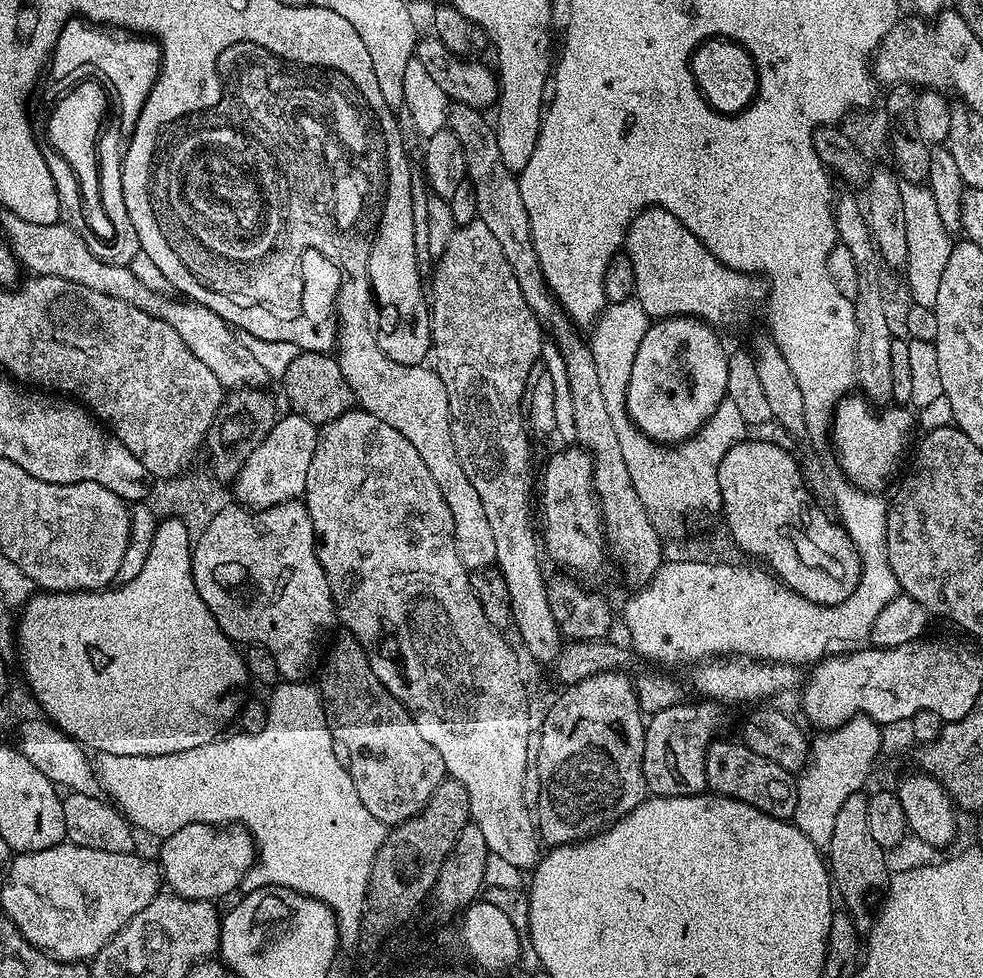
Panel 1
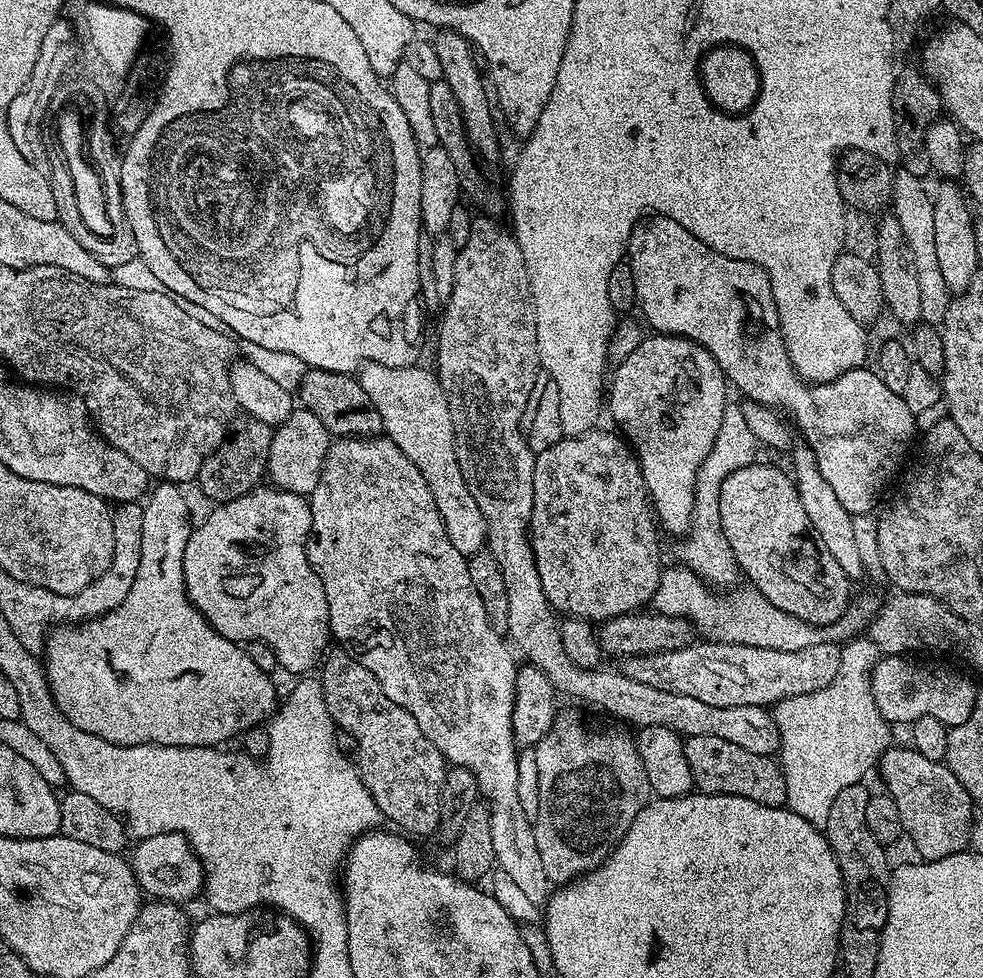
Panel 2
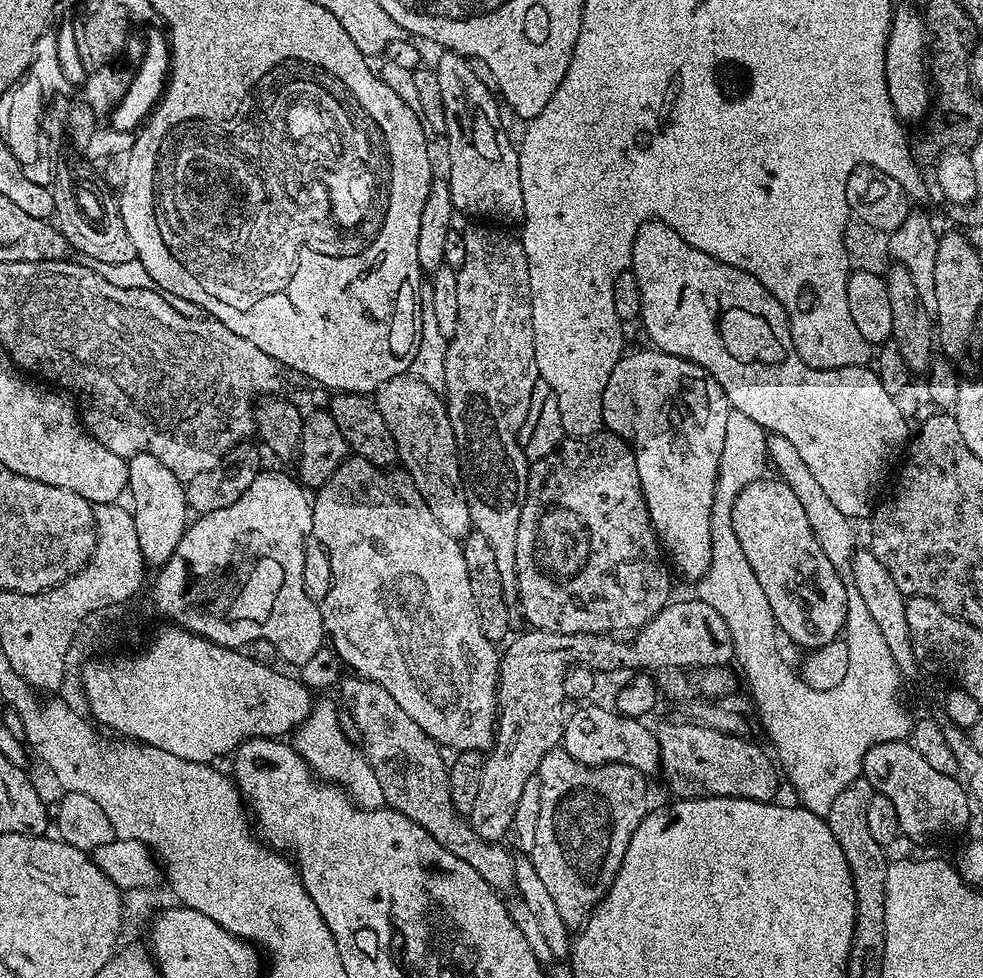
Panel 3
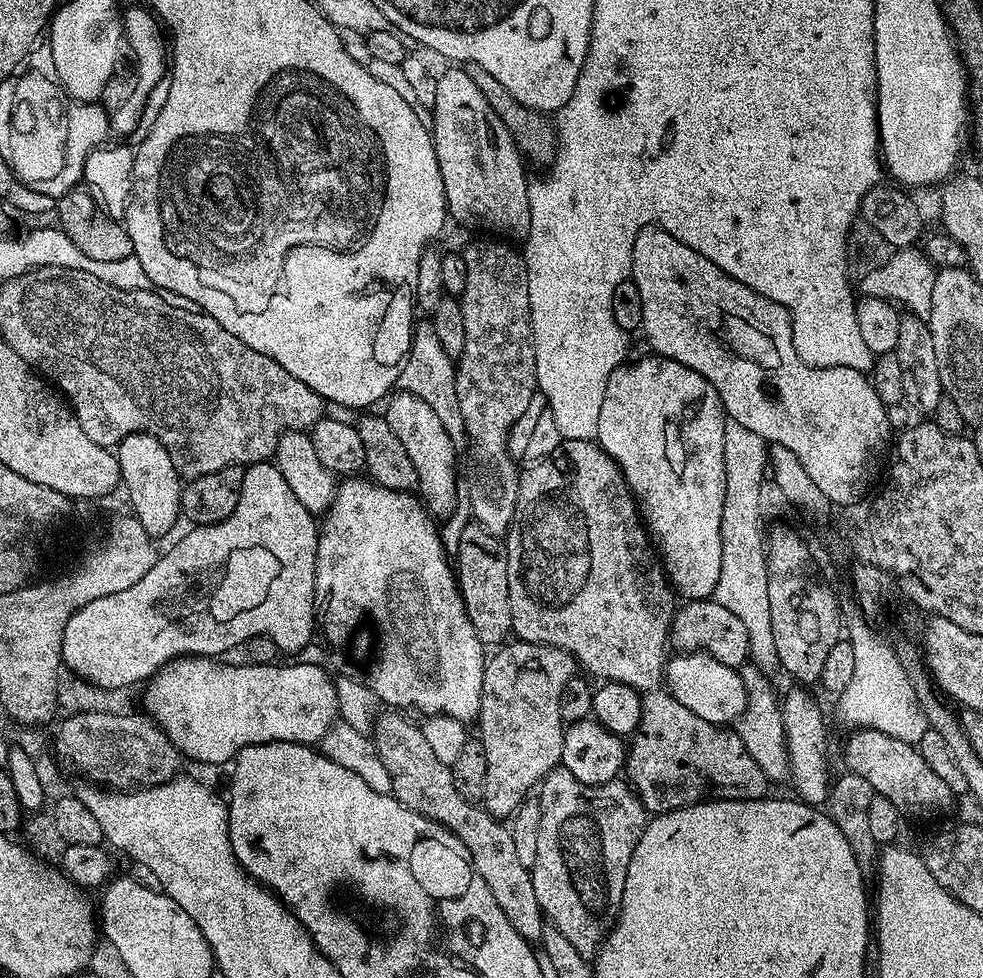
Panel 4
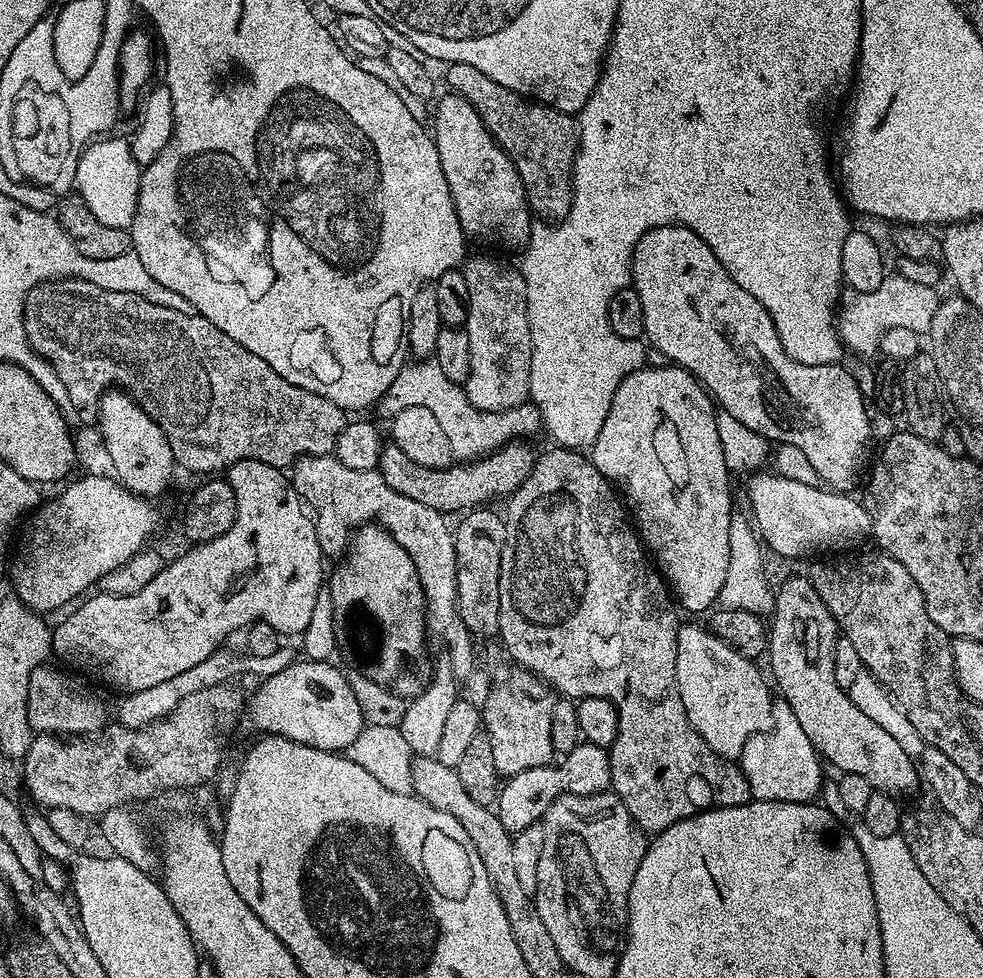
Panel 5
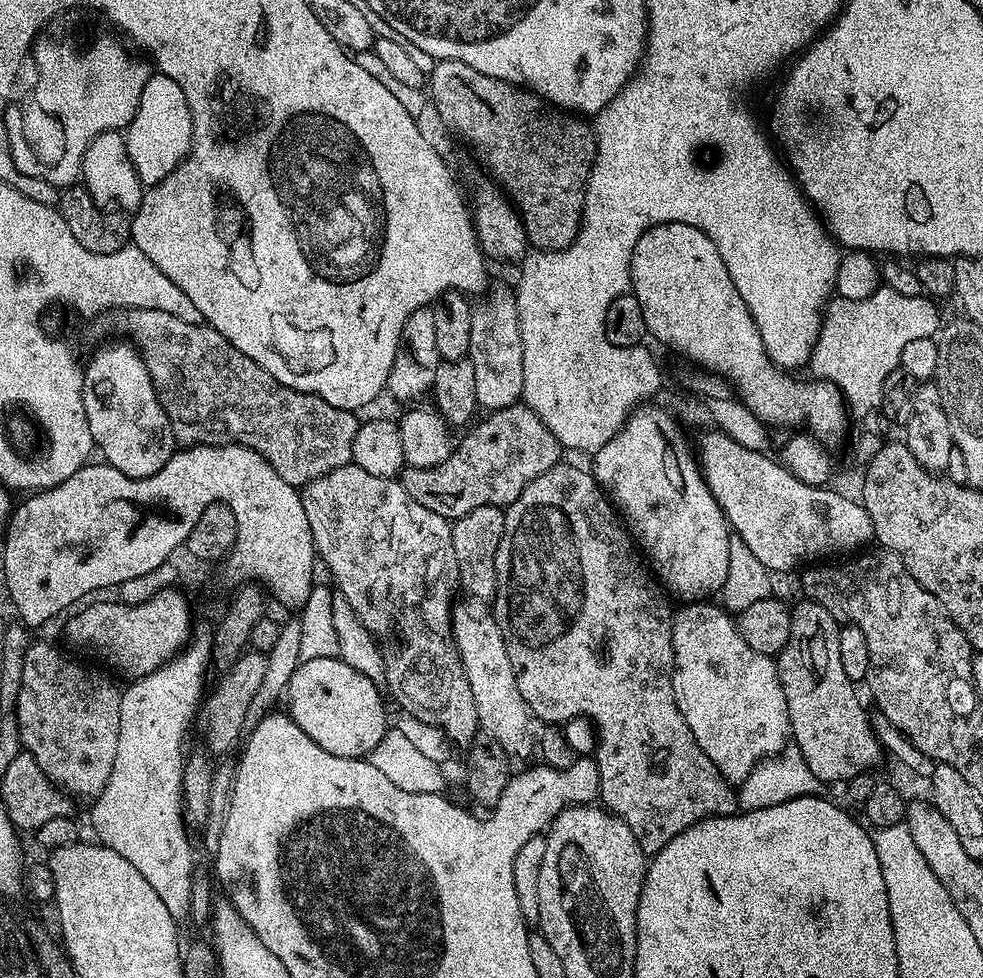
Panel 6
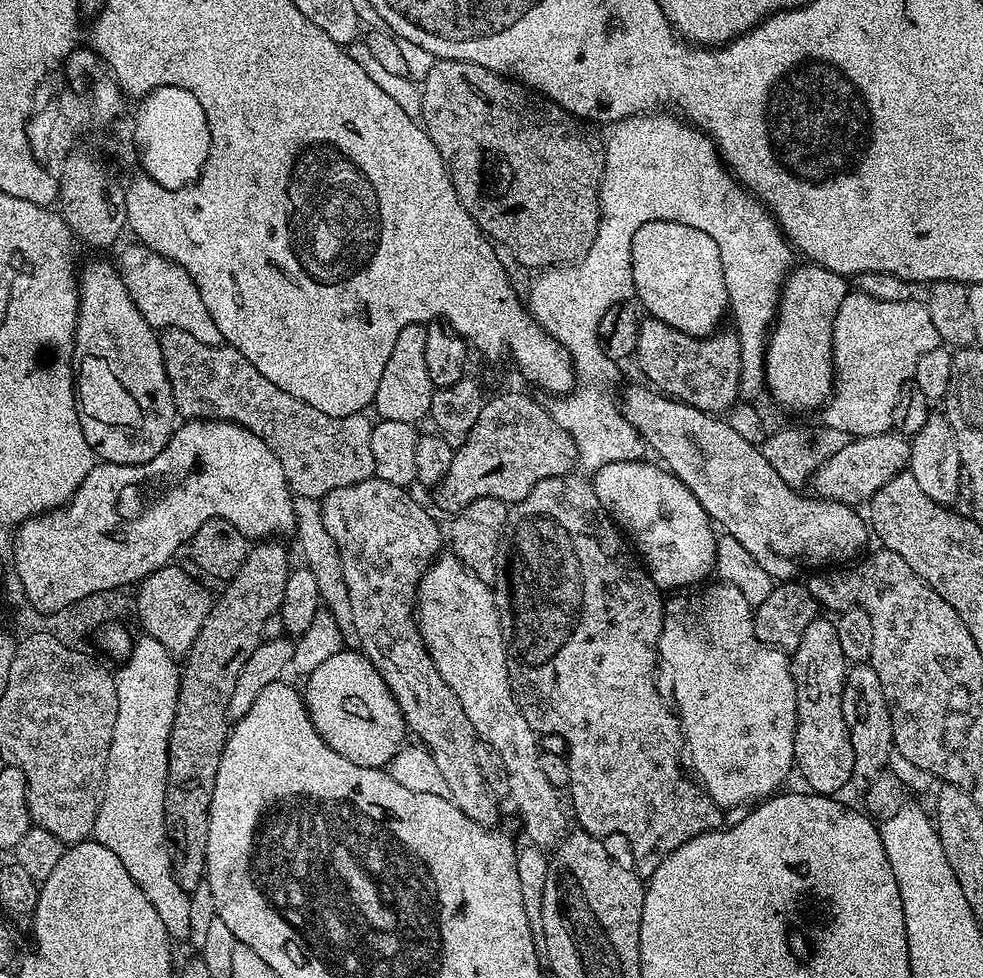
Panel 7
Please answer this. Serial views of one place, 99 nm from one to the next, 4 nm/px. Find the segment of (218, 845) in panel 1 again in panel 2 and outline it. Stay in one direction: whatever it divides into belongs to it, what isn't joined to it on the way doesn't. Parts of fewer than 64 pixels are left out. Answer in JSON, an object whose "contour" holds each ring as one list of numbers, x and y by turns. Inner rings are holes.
{"contour":[[167,832,143,837,135,844,128,861,141,891,147,897,150,895,155,901,185,904,184,902,201,895,204,886,204,868,184,835]]}

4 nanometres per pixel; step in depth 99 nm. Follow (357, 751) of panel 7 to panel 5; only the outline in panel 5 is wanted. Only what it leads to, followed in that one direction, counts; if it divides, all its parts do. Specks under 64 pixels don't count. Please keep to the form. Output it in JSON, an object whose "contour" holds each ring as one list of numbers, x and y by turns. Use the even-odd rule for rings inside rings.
{"contour":[[300,658,296,663,286,666,280,673,276,673,273,676,263,677,262,682,256,688,256,693,250,696,250,710,252,706,252,724,260,731,260,734,267,734,270,736,281,736,287,740,293,740,298,742,302,746,310,746,314,750,322,750,323,752,334,752,337,754,343,753,350,746,350,742,354,742,354,738,358,738,358,734,366,726,363,711,360,709,358,699,354,696,354,692,351,690,350,682,347,675,343,671,341,673,335,668,335,663,327,660,310,660,307,658]]}

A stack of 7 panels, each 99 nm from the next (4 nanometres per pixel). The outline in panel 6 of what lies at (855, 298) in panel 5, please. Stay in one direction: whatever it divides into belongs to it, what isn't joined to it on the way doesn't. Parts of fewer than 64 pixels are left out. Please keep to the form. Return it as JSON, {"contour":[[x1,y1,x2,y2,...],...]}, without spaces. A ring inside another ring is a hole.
{"contour":[[881,286,880,294,869,301,852,302,831,297,821,317,809,370,815,377,837,385,853,416,868,416,883,405,888,376,899,369,902,350,911,341,935,337,942,326,936,305,930,298,894,294,894,286]]}

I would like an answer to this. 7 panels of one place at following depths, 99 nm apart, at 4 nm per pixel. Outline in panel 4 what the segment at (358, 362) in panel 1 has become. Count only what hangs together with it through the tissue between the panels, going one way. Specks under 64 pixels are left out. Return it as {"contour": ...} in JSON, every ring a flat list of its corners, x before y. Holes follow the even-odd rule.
{"contour":[[397,391,387,401,387,404,386,419,390,430,398,434,402,446,406,446,406,454,410,454,410,462,414,462,414,470,418,470,418,492,422,497,424,507,433,517,448,517,455,510,458,481,458,475,456,475,457,446,446,434,441,419,421,398,404,391]]}

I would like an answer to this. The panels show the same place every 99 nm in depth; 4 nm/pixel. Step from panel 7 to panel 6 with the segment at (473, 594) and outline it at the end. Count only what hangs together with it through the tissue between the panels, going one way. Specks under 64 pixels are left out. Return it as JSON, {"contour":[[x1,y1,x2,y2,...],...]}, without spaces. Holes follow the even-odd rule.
{"contour":[[457,603,451,609,452,639,460,661,464,664,464,673,470,682,470,694,474,694,474,706,478,710,479,731,496,740,502,750,510,758,516,756,524,760,534,752,534,736,528,733,530,713,524,705,522,694,518,694,518,682,514,678,514,670,510,666,510,658,506,654,506,642,496,621,495,615,488,612,483,603]]}

